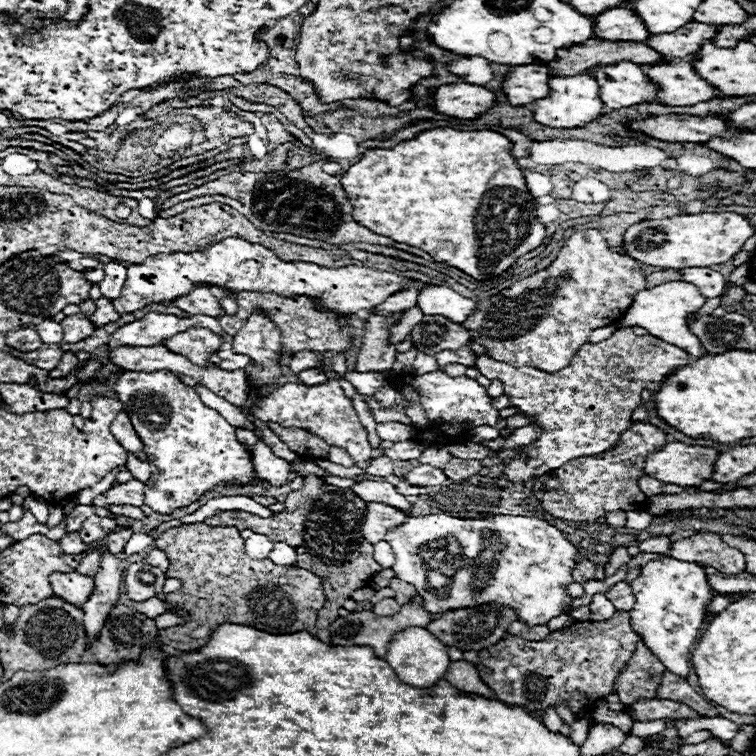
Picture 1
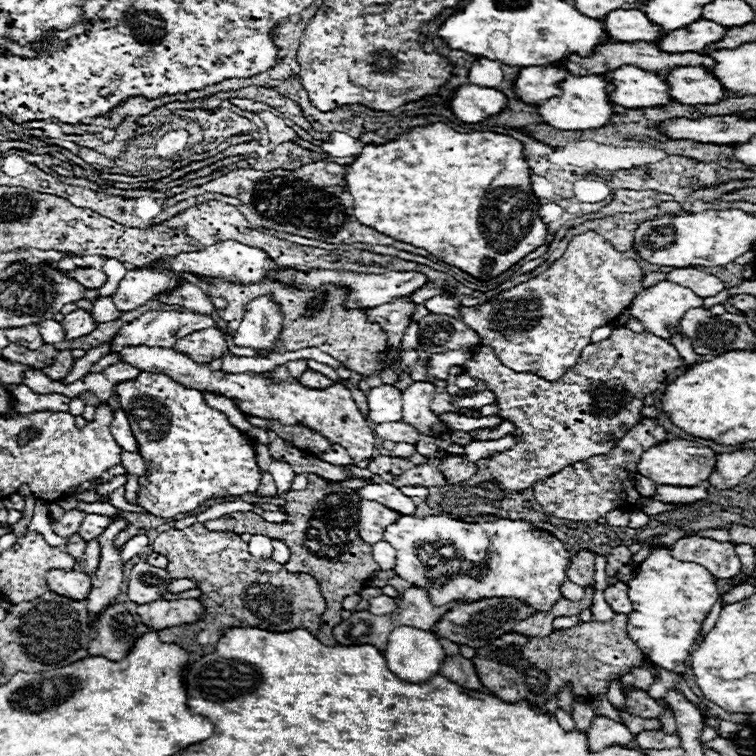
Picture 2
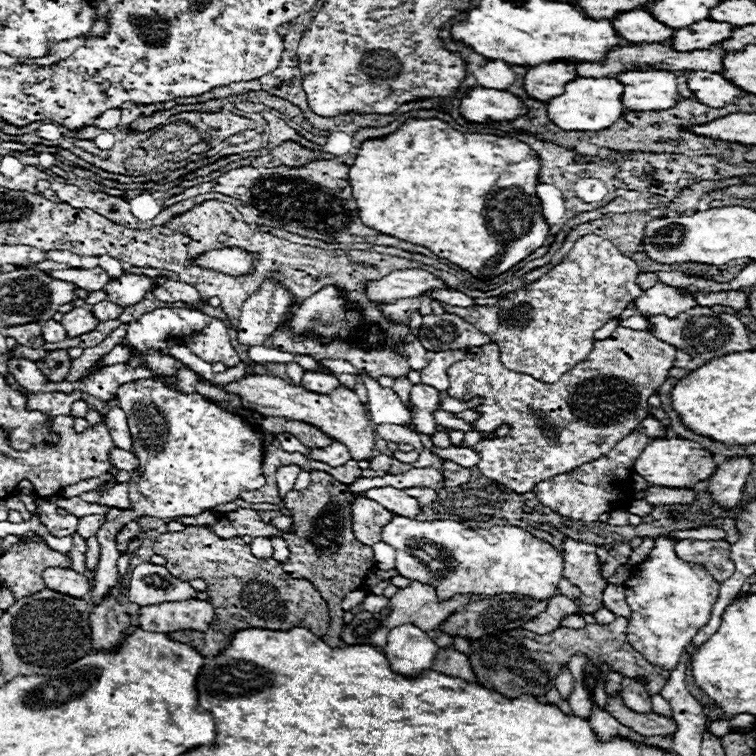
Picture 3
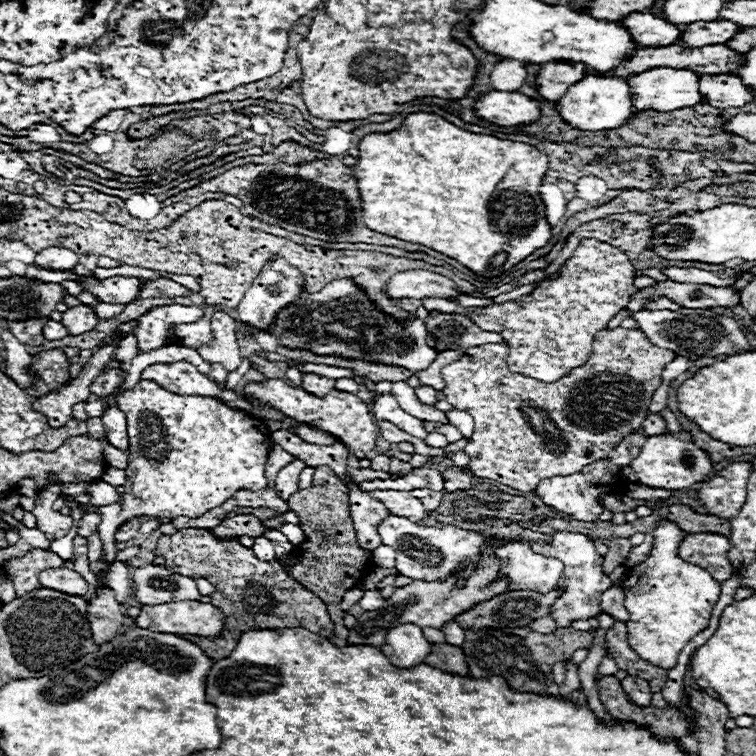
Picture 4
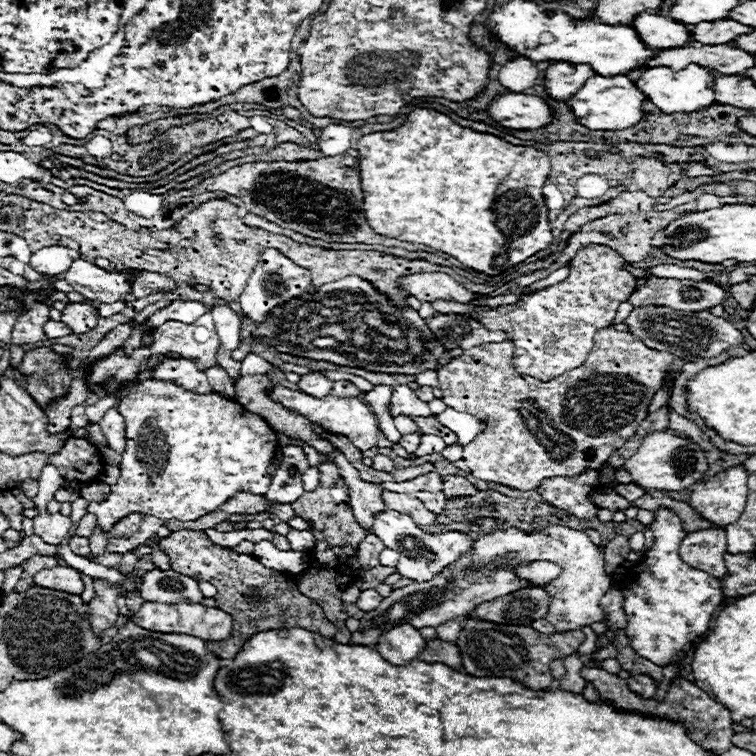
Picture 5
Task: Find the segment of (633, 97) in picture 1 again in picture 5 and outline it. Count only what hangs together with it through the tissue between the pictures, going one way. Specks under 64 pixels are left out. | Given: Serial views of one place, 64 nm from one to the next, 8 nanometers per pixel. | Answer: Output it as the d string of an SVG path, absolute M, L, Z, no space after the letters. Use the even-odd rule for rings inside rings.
M690 64L682 70L672 70L668 66L648 68L642 72L638 80L634 80L634 84L648 98L648 102L652 102L662 112L696 112L714 104L714 92L710 88L712 80L714 80L714 74L708 68Z

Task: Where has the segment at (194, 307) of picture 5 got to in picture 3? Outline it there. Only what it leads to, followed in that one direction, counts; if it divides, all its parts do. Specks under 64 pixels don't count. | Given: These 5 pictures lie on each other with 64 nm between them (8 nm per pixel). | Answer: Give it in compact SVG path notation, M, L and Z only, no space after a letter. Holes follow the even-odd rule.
M156 308L142 314L136 322L128 324L128 332L122 340L124 346L134 346L136 350L164 348L170 346L174 338L186 338L194 330L200 330L212 322L200 310L192 308Z

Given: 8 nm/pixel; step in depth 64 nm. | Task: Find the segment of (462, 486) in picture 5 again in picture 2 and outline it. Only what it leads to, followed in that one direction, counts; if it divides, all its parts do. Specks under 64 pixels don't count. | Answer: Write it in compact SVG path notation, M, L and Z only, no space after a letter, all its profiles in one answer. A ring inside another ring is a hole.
M448 456L442 464L440 464L440 472L444 474L444 478L448 480L448 484L458 484L468 480L470 476L474 476L478 472L478 466L474 462L466 462L464 458L458 456Z

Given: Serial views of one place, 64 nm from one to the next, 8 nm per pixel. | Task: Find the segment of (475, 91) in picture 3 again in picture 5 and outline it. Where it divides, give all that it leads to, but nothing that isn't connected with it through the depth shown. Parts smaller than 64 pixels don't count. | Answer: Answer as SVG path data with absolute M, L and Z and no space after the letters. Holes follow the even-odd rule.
M508 92L490 102L488 116L504 128L534 130L550 122L550 108L538 96Z

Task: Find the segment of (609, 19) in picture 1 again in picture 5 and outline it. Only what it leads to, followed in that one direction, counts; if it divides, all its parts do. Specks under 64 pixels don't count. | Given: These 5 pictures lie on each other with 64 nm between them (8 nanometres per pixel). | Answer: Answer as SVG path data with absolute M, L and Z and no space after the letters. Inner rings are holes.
M638 14L630 24L640 40L650 48L672 48L686 46L690 42L688 28L680 22L672 22L670 18L656 14Z

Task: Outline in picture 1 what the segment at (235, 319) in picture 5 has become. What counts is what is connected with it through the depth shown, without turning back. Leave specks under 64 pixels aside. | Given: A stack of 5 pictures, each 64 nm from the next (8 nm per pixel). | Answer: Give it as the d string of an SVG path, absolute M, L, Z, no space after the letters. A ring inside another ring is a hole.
M192 326L184 332L178 332L174 336L170 336L168 340L164 340L162 346L166 346L168 350L186 356L192 364L196 366L206 366L206 360L210 358L212 350L218 350L222 344L220 336L210 332L208 328L202 326Z

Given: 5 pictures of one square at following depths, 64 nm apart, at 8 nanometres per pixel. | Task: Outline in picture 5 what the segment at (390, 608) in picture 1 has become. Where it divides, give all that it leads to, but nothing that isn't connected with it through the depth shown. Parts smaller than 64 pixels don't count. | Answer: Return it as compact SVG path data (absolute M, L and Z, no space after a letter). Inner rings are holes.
M362 590L356 606L364 612L370 612L370 610L376 610L380 606L380 602L382 602L382 596L376 590Z

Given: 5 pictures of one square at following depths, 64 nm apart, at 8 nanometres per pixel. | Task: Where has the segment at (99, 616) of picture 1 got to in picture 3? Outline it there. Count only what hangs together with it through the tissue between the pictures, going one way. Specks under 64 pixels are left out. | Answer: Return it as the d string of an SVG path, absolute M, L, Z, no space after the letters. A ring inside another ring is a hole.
M142 378L142 380L126 382L118 388L116 400L118 400L118 406L128 416L128 426L134 442L132 452L136 454L136 458L140 458L140 472L132 474L132 484L136 488L132 490L132 496L130 496L132 510L110 508L110 512L106 514L108 522L96 534L102 546L102 552L100 552L100 562L94 570L94 586L90 590L92 604L98 604L102 598L110 596L116 588L116 582L118 582L116 562L120 558L120 550L114 538L128 522L132 522L138 516L154 516L154 518L198 516L208 508L214 508L218 504L238 498L244 490L260 490L264 486L262 436L258 428L248 424L244 418L214 406L198 392L184 394L184 392L178 392L176 388L168 388L160 378Z

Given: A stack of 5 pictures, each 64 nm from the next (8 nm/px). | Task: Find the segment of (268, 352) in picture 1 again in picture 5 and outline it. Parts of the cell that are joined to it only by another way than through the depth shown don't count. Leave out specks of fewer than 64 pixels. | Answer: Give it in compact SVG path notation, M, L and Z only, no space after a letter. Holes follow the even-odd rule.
M266 250L256 266L256 270L252 272L252 276L248 278L248 284L246 284L246 290L242 292L240 296L240 312L242 316L246 318L252 318L254 322L264 322L266 316L270 314L272 308L292 300L292 298L298 298L300 294L306 292L306 288L310 286L310 272L296 266L294 262L290 262L284 254L280 254L278 250Z

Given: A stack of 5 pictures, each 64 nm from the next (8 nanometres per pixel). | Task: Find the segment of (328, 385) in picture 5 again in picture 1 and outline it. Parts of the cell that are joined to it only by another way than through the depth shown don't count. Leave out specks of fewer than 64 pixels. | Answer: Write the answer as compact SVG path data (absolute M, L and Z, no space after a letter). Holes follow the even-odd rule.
M308 368L308 370L302 370L302 372L298 374L298 378L300 378L304 384L314 386L314 384L324 382L324 380L326 380L326 374L324 374L324 372L320 372L318 368Z

